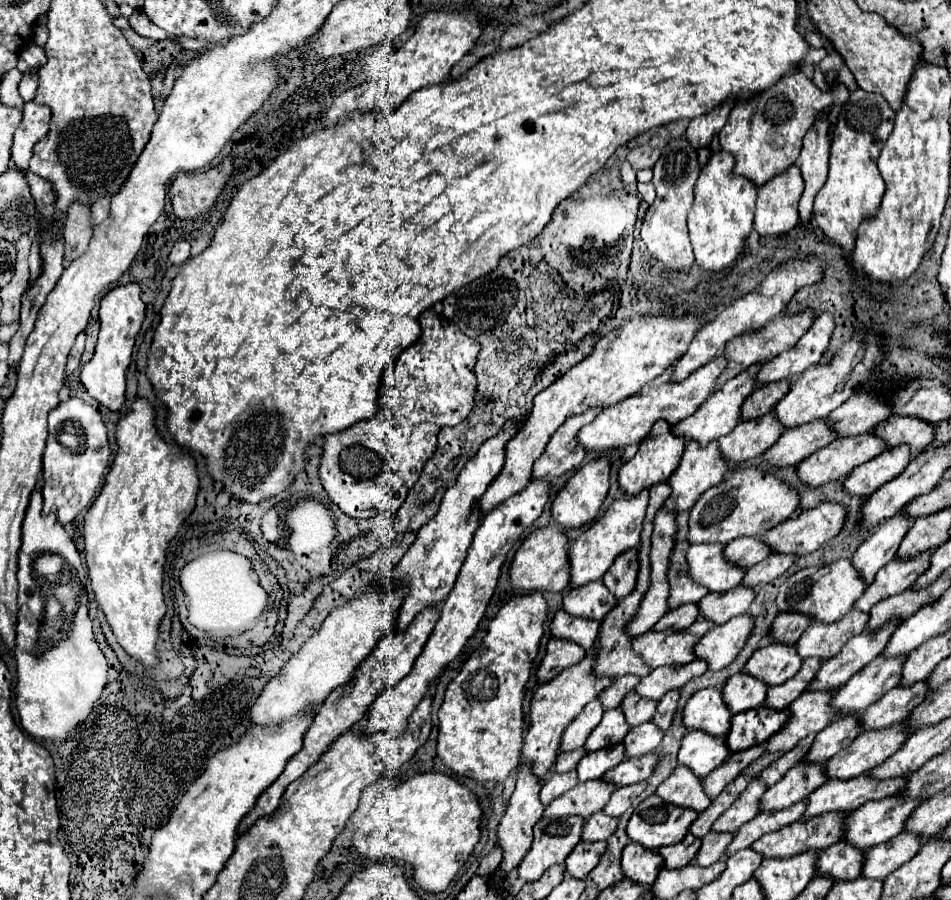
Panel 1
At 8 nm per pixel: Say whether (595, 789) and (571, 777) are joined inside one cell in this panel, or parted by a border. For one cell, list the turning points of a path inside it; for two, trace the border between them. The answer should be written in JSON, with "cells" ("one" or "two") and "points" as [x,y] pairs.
{"cells":"two","points":[[546,807],[548,807],[556,798],[563,796],[572,788],[575,788],[579,784],[579,782]]}

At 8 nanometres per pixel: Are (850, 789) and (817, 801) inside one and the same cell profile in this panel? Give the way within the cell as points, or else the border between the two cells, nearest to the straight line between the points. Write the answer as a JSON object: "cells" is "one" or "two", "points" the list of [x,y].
{"cells":"one","points":[[819,798]]}

